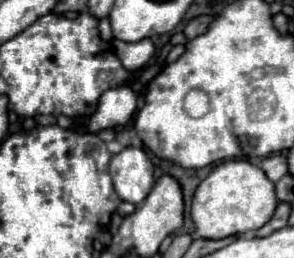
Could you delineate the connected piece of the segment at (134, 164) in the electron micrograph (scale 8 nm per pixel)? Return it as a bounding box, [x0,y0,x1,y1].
[110,147,154,203]

